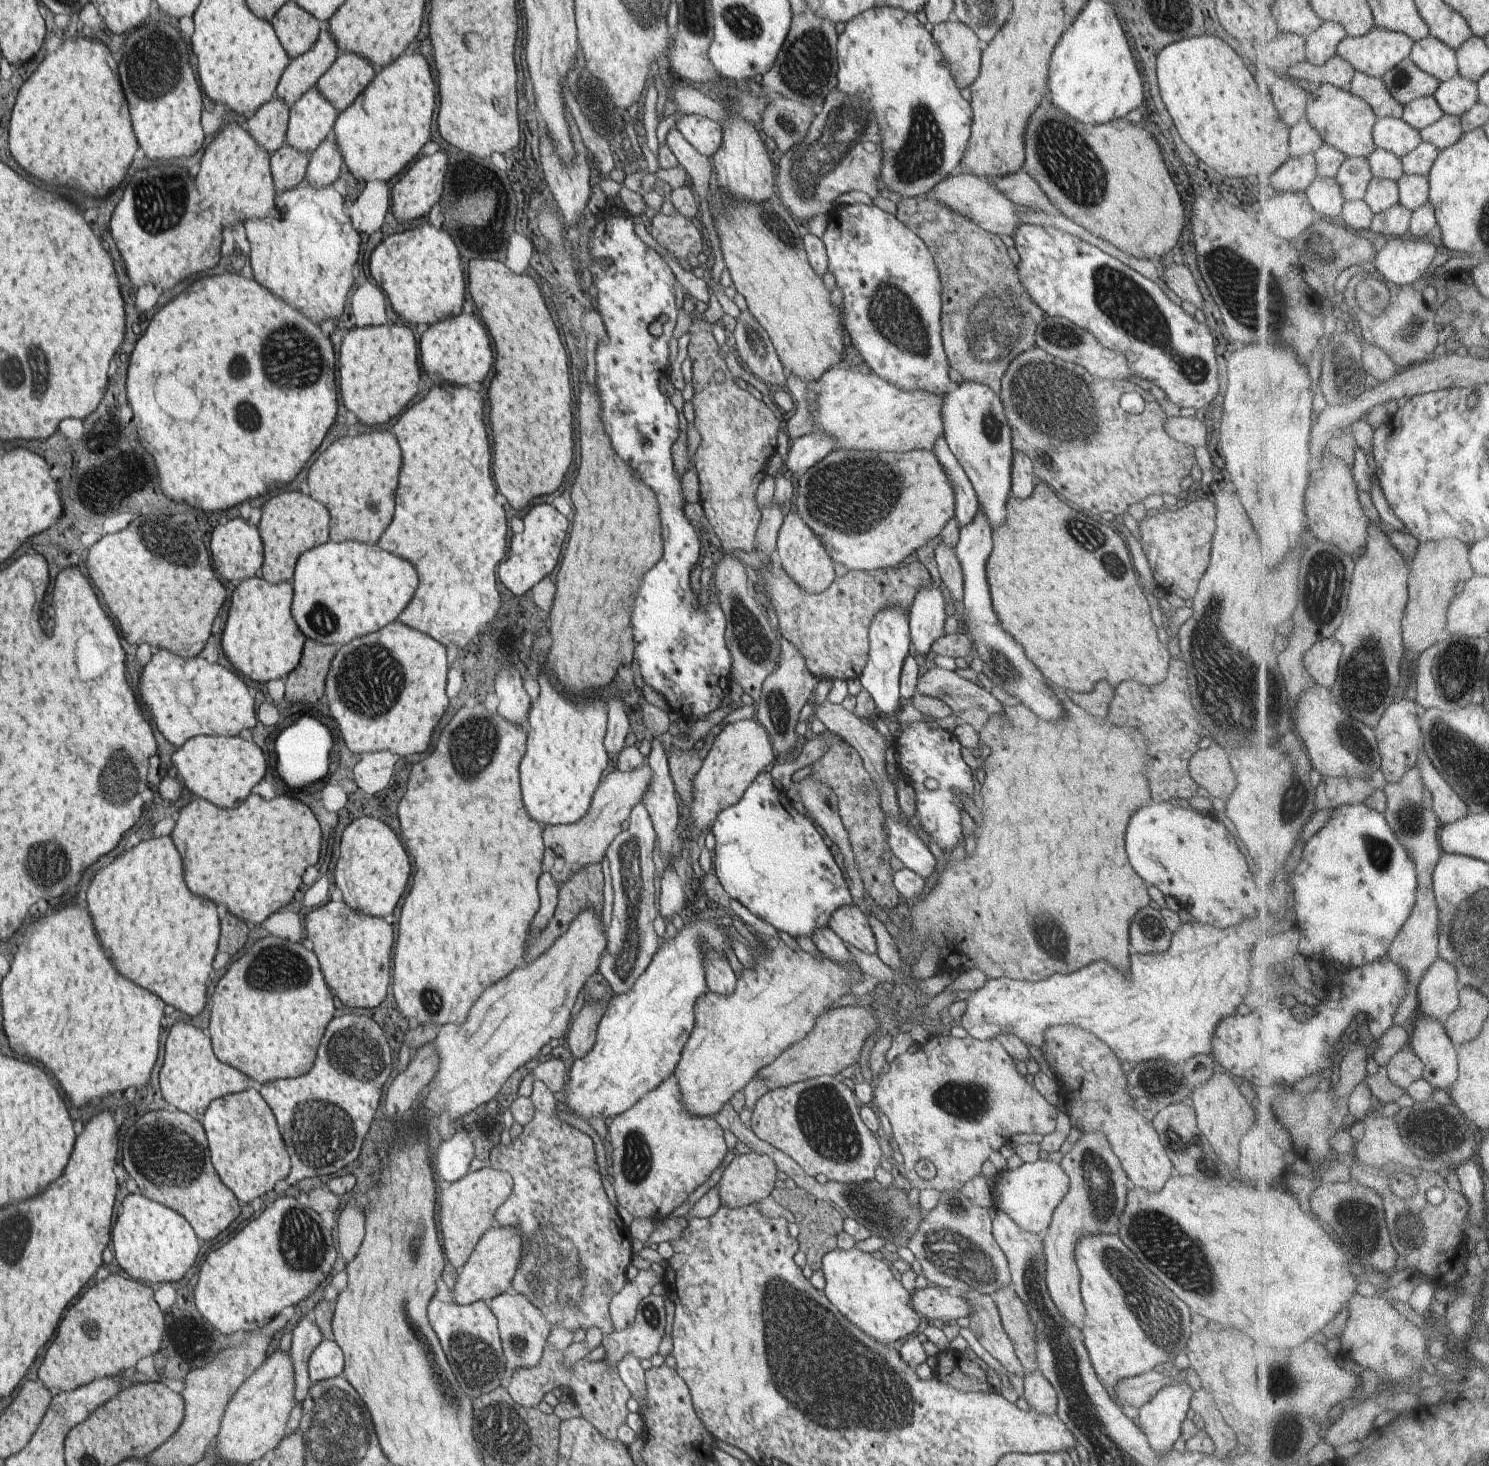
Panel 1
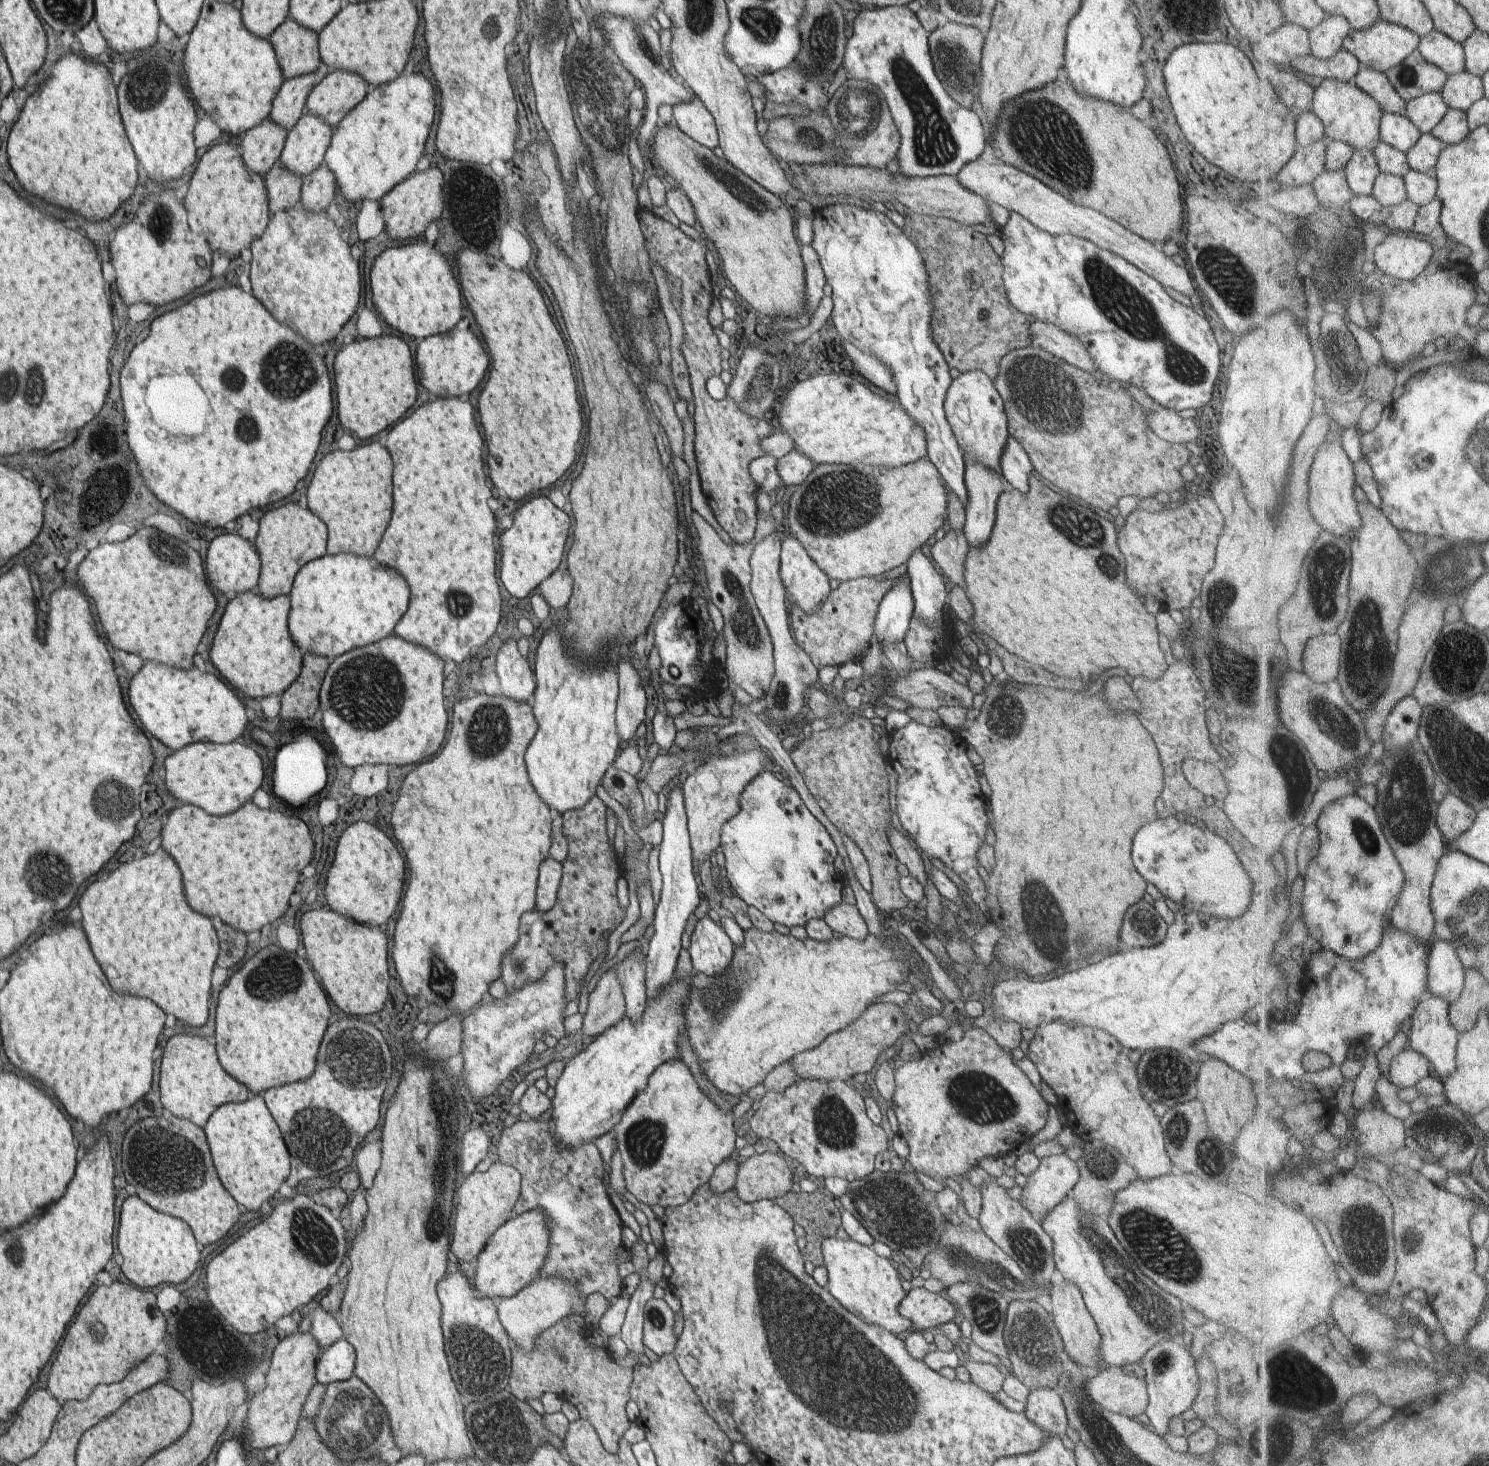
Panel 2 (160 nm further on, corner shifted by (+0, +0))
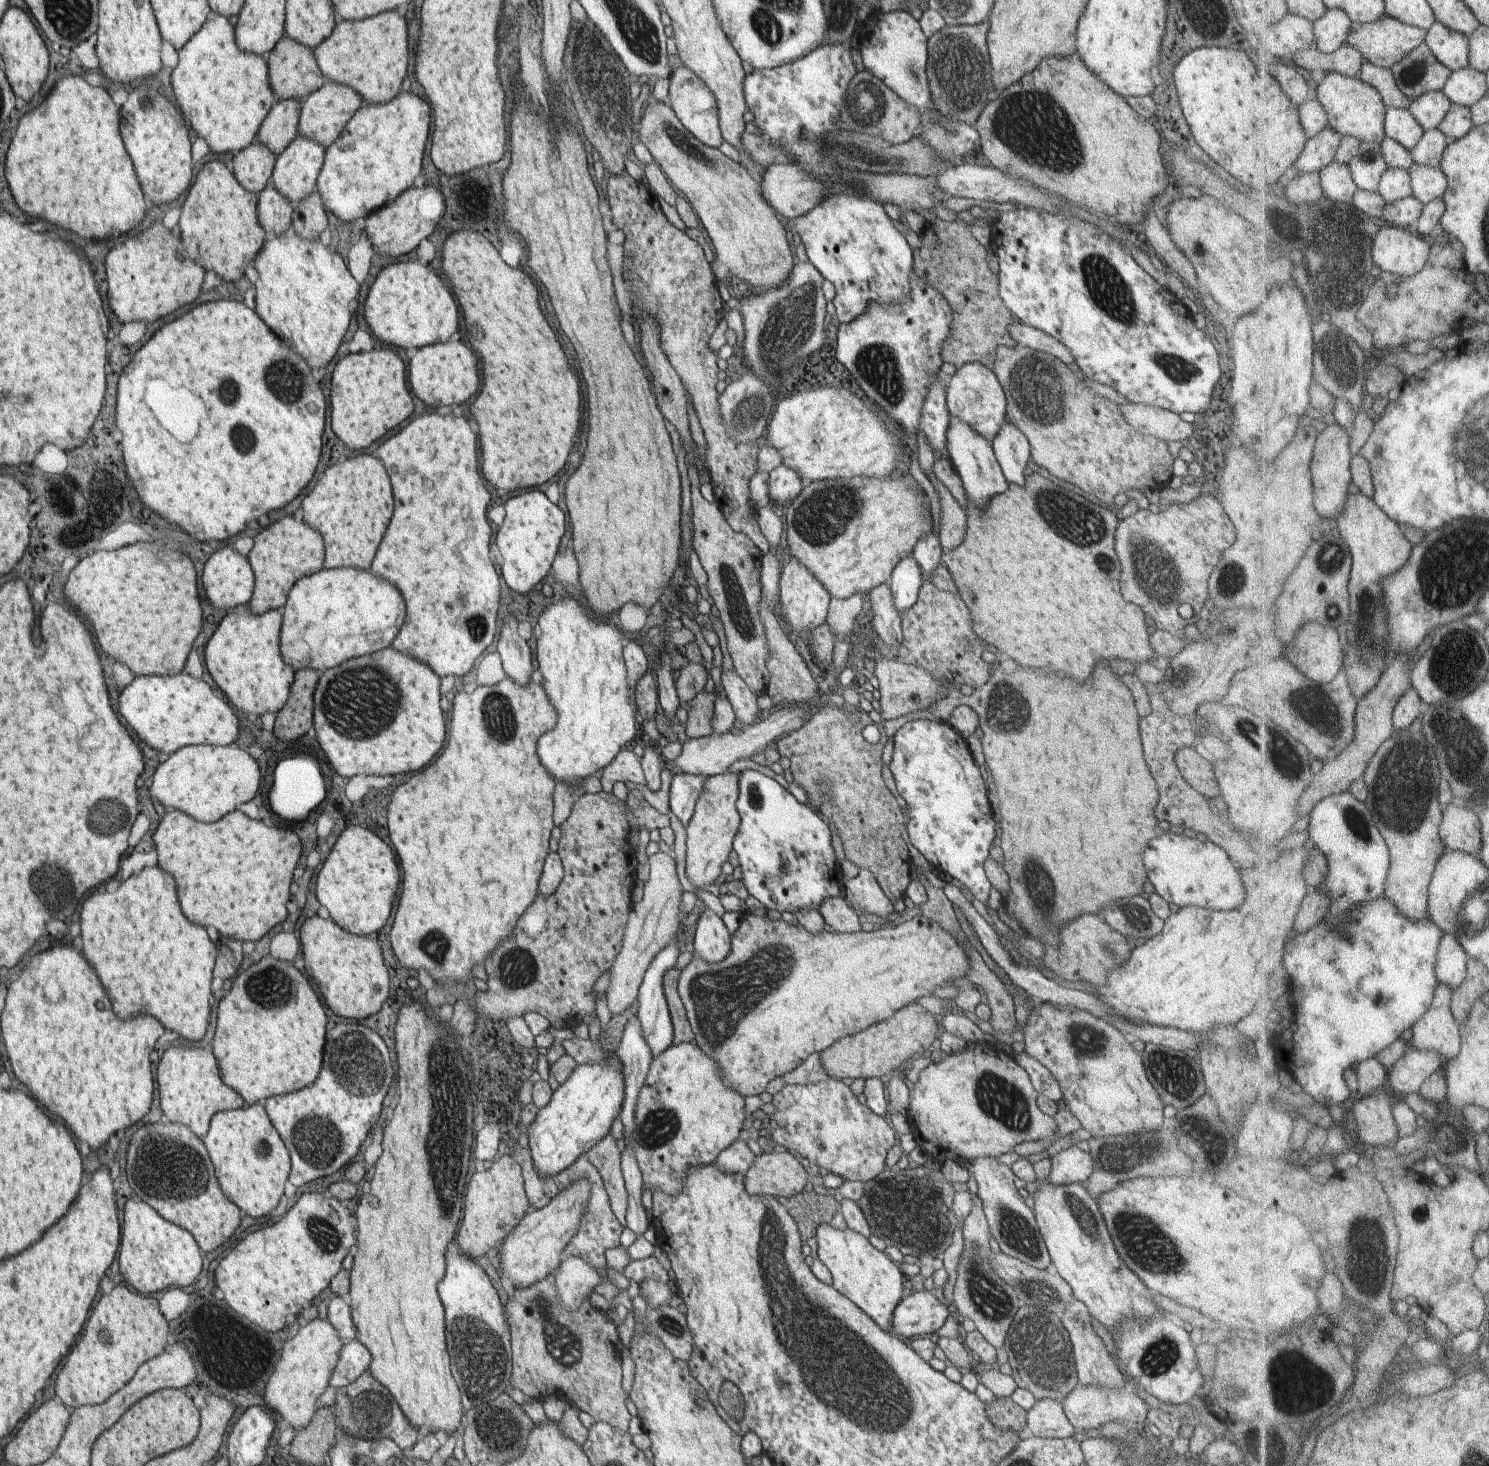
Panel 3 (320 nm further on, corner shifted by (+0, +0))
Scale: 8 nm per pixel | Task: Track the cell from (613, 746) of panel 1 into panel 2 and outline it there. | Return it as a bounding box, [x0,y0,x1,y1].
[616,657,646,745]

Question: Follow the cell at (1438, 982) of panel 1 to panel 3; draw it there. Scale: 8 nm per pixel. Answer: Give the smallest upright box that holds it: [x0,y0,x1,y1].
[1437,933,1471,988]

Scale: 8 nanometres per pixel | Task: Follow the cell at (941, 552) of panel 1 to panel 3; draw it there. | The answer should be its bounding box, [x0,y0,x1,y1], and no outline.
[928,473,967,551]

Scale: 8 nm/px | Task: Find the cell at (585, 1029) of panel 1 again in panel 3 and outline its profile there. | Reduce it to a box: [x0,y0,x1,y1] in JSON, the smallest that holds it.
[604,851,682,1015]

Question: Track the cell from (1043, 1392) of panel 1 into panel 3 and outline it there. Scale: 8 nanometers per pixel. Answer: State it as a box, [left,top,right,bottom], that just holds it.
[1026,1399,1076,1439]

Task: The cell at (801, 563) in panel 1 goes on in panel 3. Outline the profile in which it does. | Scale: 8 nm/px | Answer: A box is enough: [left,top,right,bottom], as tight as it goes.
[779,559,830,637]

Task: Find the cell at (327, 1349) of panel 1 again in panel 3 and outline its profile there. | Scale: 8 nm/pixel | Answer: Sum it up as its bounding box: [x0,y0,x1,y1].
[331,1339,371,1387]

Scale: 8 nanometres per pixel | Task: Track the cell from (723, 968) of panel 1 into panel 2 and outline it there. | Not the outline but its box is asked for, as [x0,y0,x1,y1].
[689,915,732,976]

